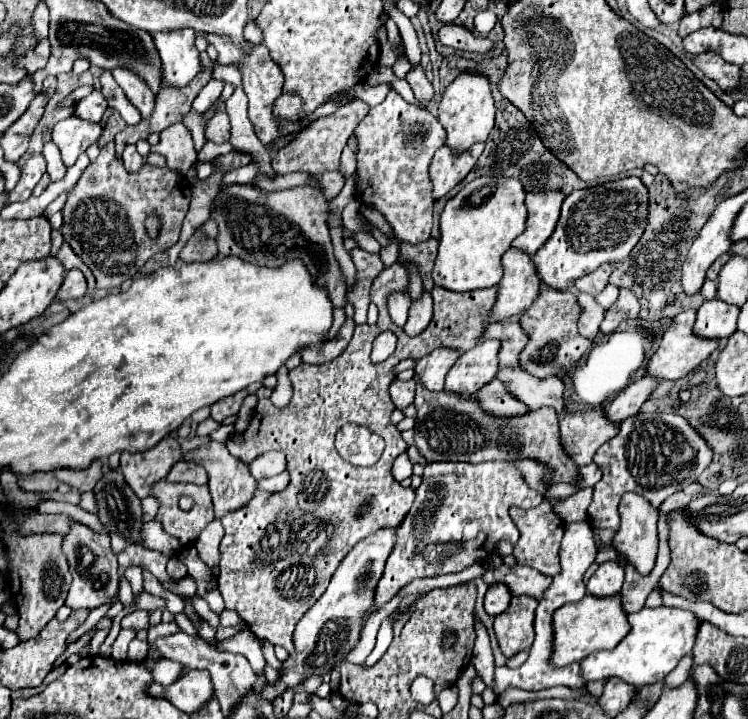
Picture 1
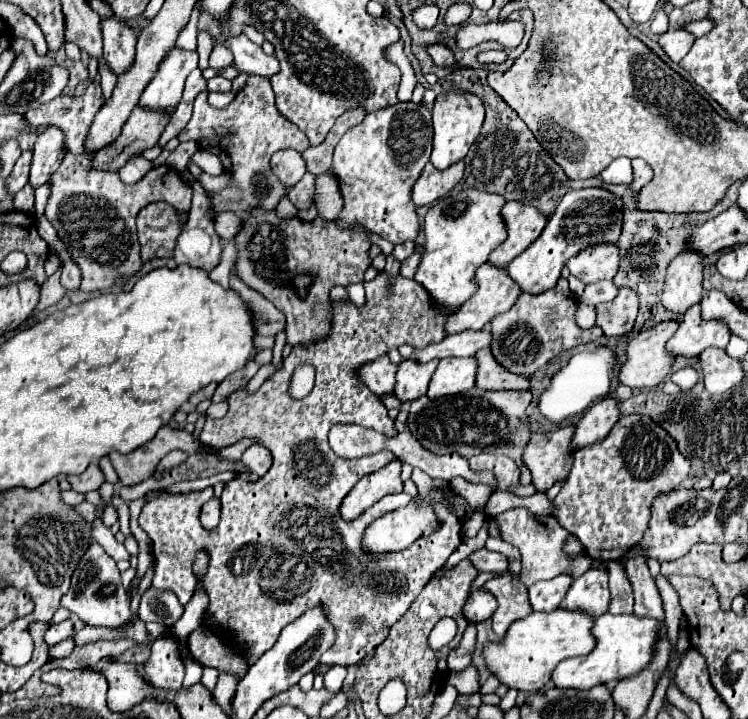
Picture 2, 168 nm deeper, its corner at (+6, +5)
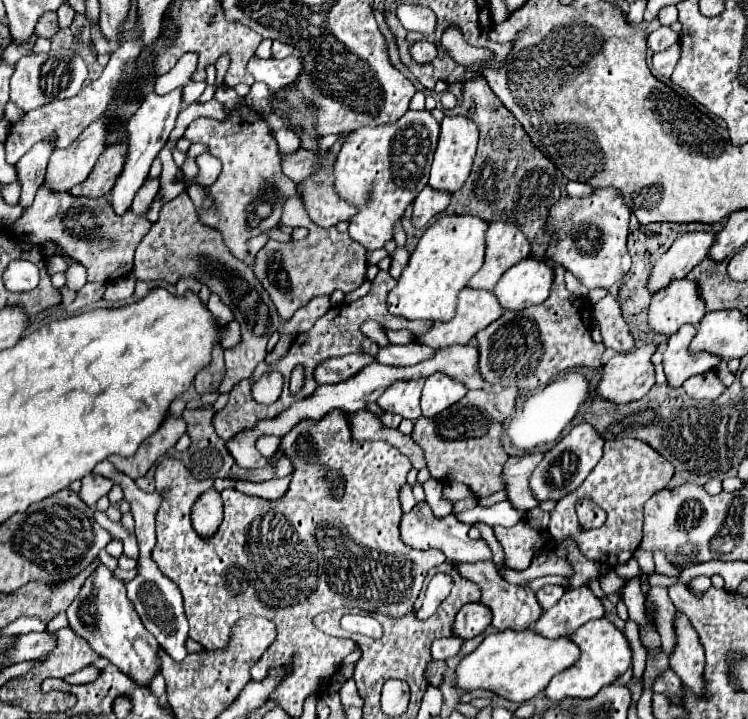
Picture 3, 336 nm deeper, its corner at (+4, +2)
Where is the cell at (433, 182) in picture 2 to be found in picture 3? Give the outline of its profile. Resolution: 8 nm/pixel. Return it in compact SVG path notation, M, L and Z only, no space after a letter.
M426 185L420 193L418 193L418 197L416 197L416 201L414 201L414 213L412 213L412 223L416 225L416 227L424 227L434 215L438 215L438 213L442 213L446 207L448 207L448 203L450 203L450 193L446 193L446 191L438 191L438 189L434 189L434 187L430 187L430 185Z

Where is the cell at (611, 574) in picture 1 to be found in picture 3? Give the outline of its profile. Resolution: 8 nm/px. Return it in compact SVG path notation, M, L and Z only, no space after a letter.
M582 585L578 589L570 589L552 609L544 611L534 629L546 637L560 637L570 635L584 623L602 619L604 615L606 607L602 599L596 597L588 585Z

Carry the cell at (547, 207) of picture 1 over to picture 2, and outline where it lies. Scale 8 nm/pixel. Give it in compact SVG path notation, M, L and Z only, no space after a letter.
M506 202L502 208L508 238L490 254L492 266L508 266L518 254L522 254L544 230L546 218L530 204Z

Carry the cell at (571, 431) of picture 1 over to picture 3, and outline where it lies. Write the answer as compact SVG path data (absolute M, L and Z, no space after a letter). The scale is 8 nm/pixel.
M528 453L522 457L510 457L504 467L504 477L508 483L508 501L520 511L530 511L538 507L538 499L530 489L530 477L542 459L544 453Z

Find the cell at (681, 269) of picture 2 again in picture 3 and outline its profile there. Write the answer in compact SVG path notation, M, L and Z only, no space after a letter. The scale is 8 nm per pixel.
M676 279L664 289L656 291L648 313L650 329L672 335L686 323L698 325L706 313L704 299L698 295L698 283L690 279Z

